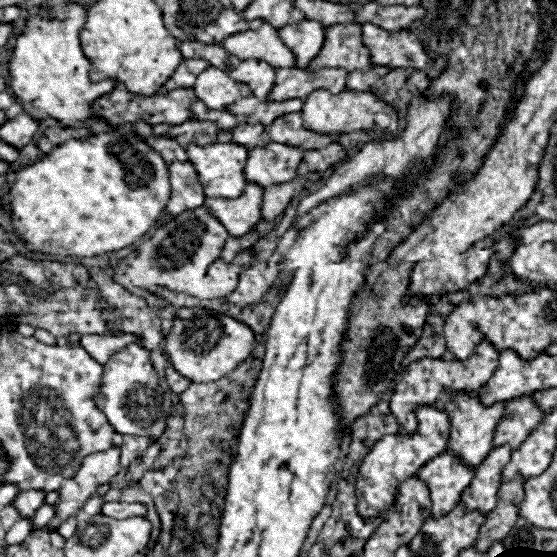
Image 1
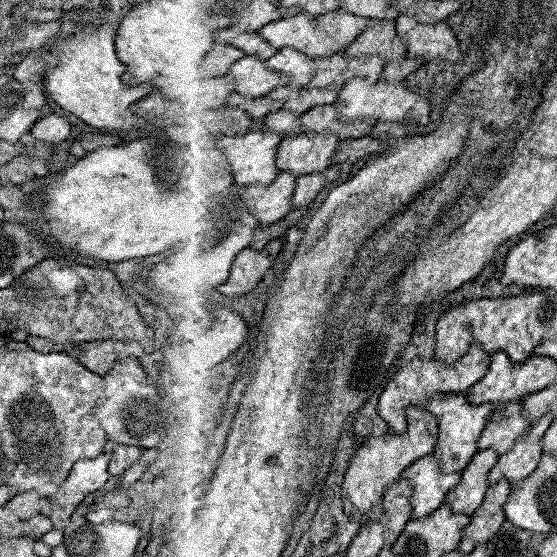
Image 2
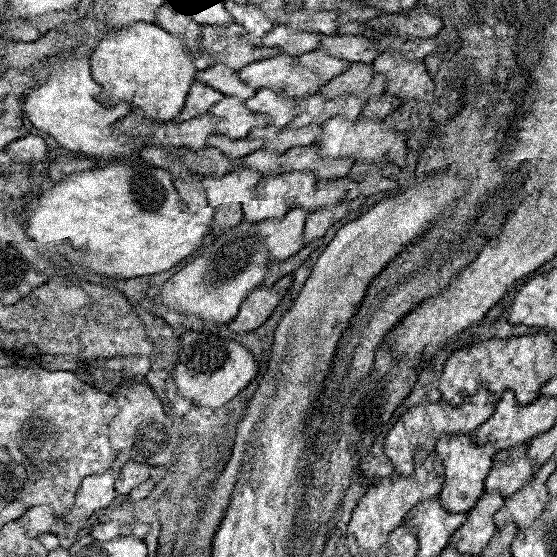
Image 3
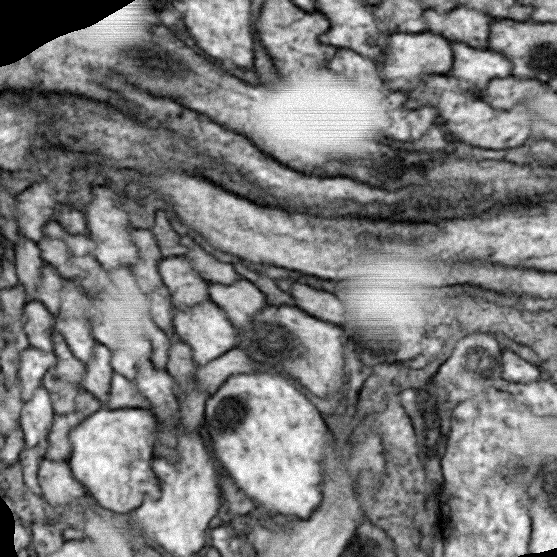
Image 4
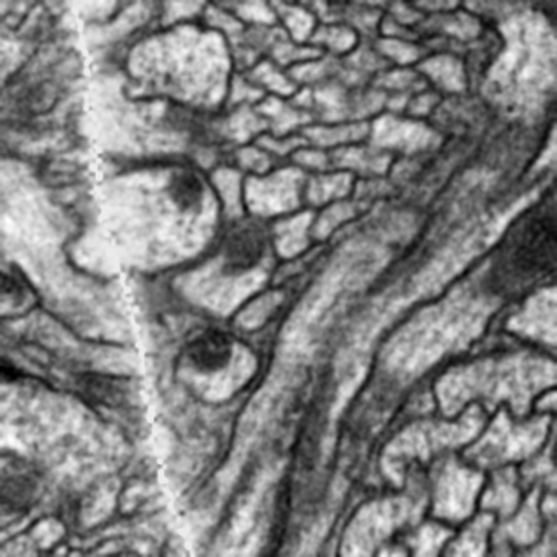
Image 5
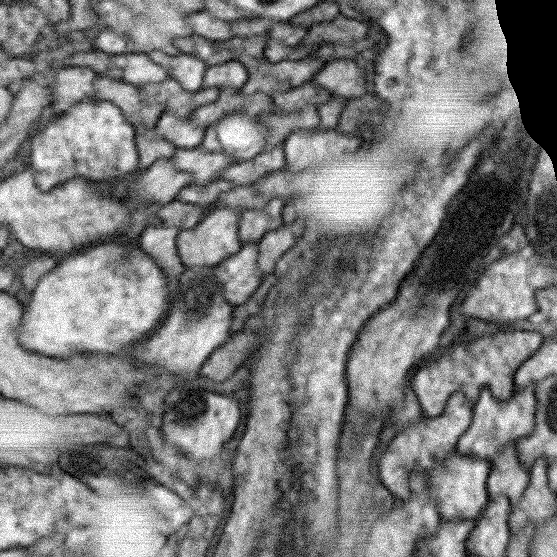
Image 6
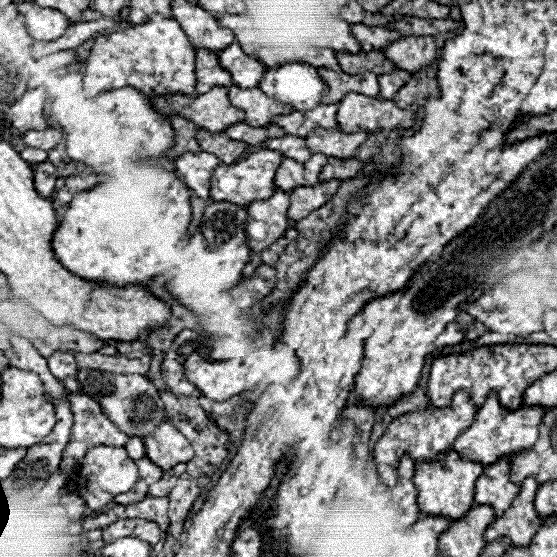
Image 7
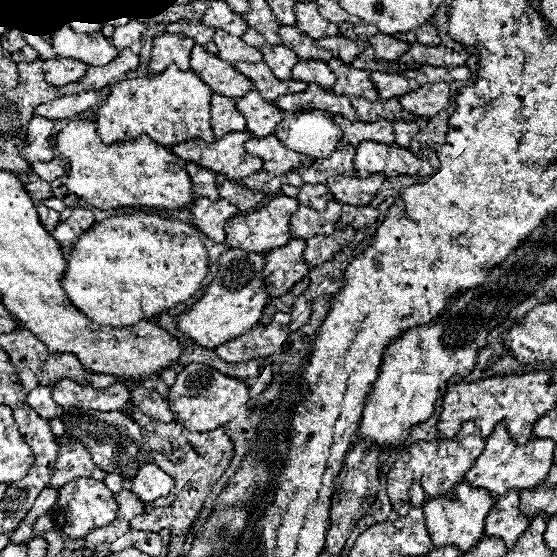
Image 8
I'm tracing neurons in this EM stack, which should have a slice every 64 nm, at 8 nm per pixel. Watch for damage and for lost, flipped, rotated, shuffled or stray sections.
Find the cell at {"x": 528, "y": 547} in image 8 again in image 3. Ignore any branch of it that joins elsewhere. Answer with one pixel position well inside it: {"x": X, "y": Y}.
{"x": 525, "y": 509}

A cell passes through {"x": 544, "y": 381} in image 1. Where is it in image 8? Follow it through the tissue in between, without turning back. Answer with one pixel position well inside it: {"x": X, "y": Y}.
{"x": 505, "y": 466}

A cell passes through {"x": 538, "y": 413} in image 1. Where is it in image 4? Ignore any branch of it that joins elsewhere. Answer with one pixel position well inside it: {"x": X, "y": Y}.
{"x": 400, "y": 11}

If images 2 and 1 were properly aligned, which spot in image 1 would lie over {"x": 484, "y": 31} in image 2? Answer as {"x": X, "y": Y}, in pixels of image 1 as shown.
{"x": 451, "y": 34}

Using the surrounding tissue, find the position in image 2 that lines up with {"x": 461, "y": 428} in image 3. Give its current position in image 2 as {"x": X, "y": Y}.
{"x": 454, "y": 389}

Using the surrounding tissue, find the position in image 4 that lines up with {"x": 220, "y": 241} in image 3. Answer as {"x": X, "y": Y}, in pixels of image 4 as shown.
{"x": 268, "y": 360}

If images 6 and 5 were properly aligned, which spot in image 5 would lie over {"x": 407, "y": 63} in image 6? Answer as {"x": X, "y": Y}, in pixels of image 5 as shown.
{"x": 515, "y": 73}

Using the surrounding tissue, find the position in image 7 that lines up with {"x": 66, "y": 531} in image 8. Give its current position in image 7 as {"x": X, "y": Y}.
{"x": 87, "y": 496}

